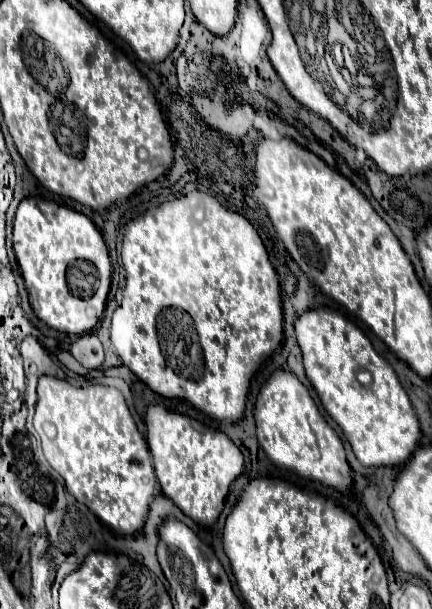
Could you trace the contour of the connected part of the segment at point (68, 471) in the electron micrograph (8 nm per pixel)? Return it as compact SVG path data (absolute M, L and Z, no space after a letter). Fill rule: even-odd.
M53 376L39 378L37 394L39 400L37 400L33 424L43 442L43 454L47 462L63 476L67 490L117 534L140 535L143 524L147 520L149 502L157 492L157 478L153 472L153 462L147 442L139 434L123 394L113 386L75 388L69 382Z

